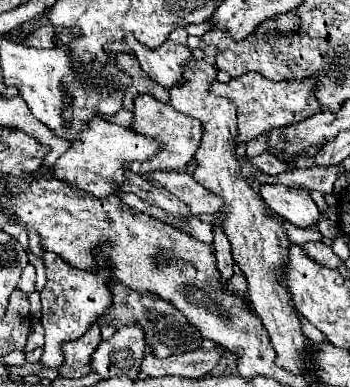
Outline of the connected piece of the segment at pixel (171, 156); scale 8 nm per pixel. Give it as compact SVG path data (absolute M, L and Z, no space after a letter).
M141 94L139 98L135 98L135 122L131 128L135 128L139 134L151 136L163 144L163 154L155 156L155 160L149 160L147 164L131 164L131 170L141 176L155 172L155 170L181 170L183 166L187 166L193 160L193 156L201 144L201 136L203 136L201 120L191 118L183 112L177 112L171 104L163 104L159 100L155 100L155 96L151 96L151 94Z

